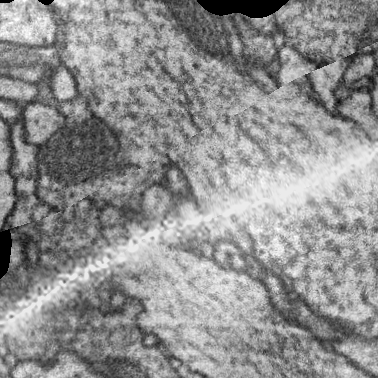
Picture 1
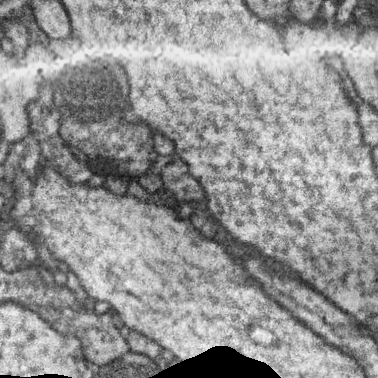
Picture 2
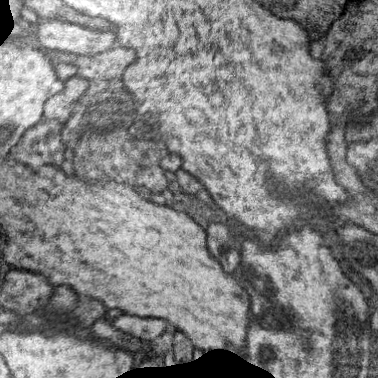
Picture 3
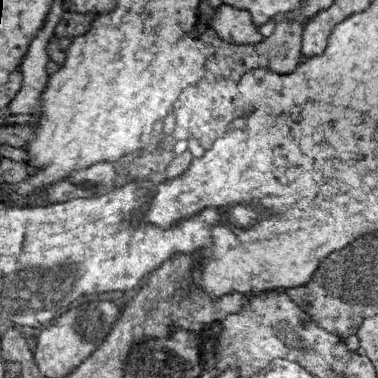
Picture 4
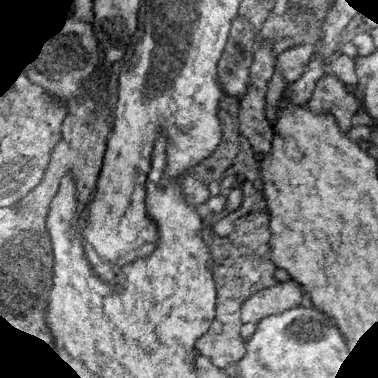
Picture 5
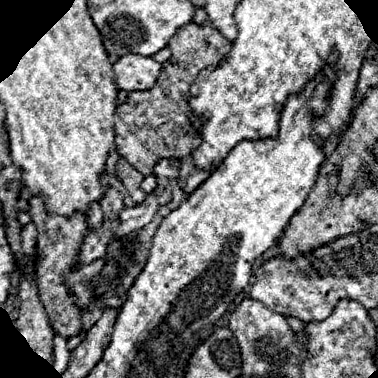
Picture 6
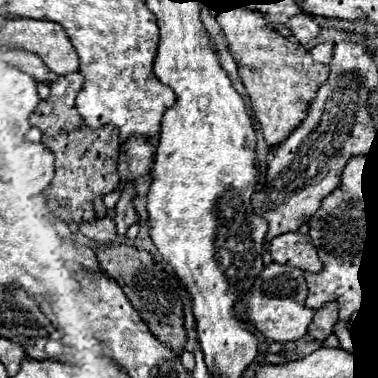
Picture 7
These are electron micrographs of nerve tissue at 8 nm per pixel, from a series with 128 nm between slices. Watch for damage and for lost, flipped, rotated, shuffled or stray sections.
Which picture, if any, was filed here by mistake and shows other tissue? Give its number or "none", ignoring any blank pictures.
none

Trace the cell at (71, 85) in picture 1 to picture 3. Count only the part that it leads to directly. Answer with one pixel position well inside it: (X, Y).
(57, 35)

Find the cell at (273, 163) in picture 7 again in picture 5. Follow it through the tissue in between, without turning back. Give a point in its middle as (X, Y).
(27, 119)

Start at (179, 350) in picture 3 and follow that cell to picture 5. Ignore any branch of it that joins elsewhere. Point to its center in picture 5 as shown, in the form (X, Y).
(291, 60)

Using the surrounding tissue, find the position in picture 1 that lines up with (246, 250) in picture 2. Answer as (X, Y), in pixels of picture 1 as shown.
(288, 289)

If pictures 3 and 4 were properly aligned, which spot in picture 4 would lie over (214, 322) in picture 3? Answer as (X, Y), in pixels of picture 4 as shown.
(25, 169)

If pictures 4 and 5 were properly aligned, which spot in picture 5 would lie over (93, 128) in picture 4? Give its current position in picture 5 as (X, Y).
(279, 124)

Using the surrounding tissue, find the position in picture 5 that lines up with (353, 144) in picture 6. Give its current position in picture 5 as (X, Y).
(46, 278)

